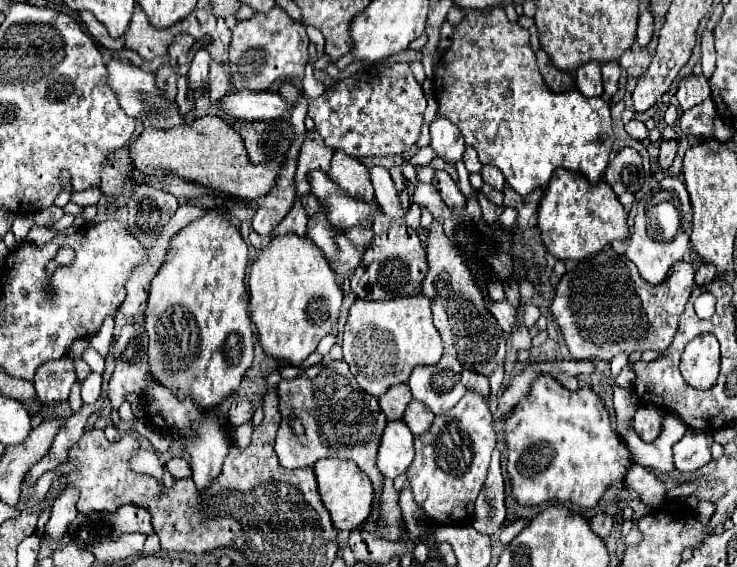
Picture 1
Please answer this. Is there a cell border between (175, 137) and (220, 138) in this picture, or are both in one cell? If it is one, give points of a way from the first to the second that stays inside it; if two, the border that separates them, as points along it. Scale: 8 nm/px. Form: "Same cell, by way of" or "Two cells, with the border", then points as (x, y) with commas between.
Same cell, by way of (198, 140)

